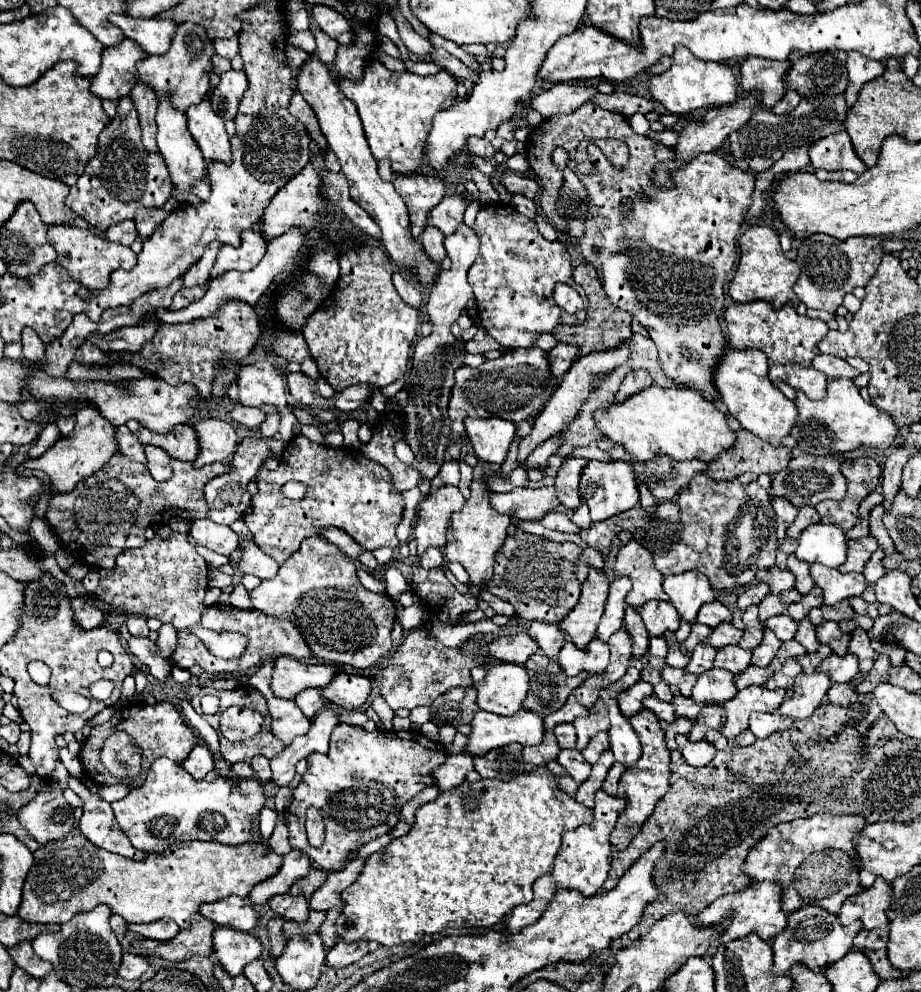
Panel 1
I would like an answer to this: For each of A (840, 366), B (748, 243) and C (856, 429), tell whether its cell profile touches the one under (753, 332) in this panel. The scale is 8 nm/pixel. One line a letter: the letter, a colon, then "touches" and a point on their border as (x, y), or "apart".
A: touches (818, 370)
B: touches (764, 300)
C: touches (813, 397)

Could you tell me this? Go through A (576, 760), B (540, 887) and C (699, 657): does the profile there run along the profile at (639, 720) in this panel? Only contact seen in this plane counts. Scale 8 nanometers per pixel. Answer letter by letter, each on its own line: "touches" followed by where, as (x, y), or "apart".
A: apart
B: touches (616, 820)
C: apart

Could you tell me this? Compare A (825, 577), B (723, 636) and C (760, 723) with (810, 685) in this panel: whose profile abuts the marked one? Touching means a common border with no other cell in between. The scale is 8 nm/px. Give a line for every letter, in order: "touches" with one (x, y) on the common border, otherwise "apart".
A: apart
B: apart
C: touches (784, 716)

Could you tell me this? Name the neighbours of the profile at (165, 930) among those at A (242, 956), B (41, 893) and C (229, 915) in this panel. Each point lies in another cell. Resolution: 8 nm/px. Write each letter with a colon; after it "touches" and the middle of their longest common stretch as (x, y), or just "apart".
A: apart
B: touches (157, 920)
C: apart

